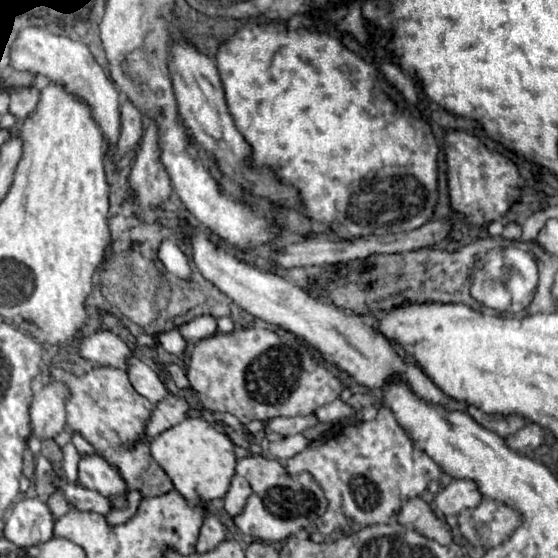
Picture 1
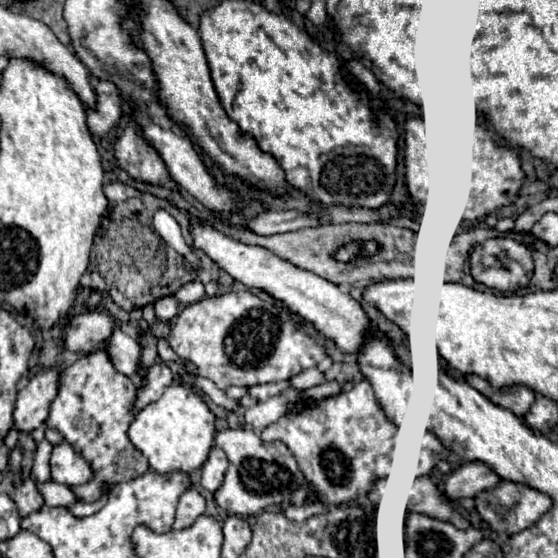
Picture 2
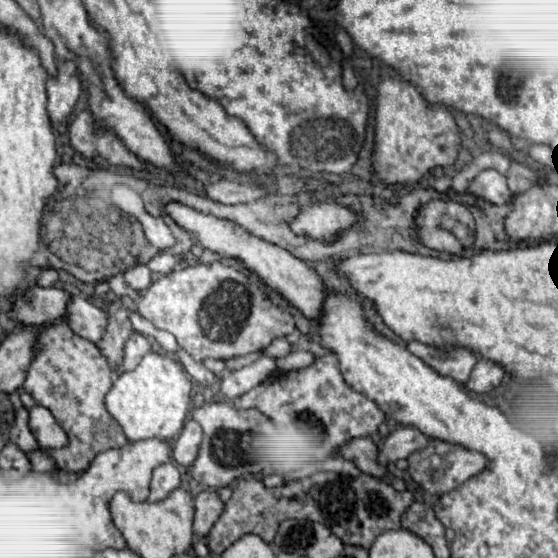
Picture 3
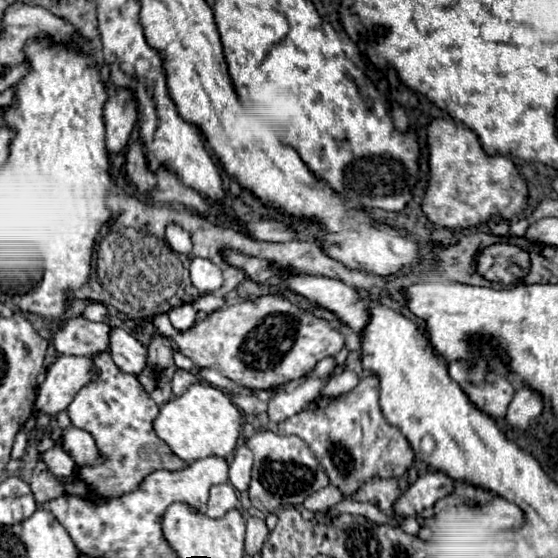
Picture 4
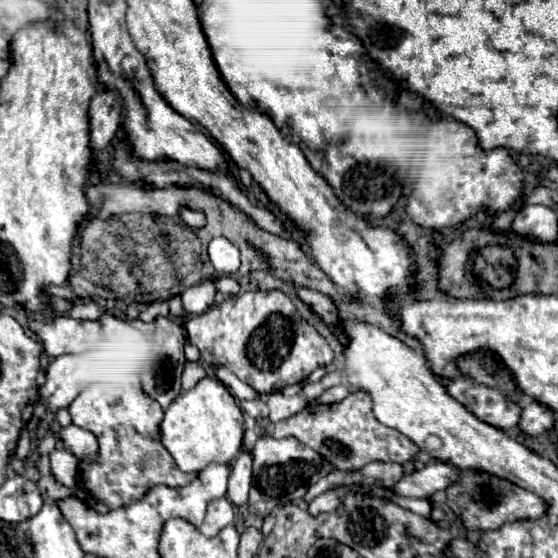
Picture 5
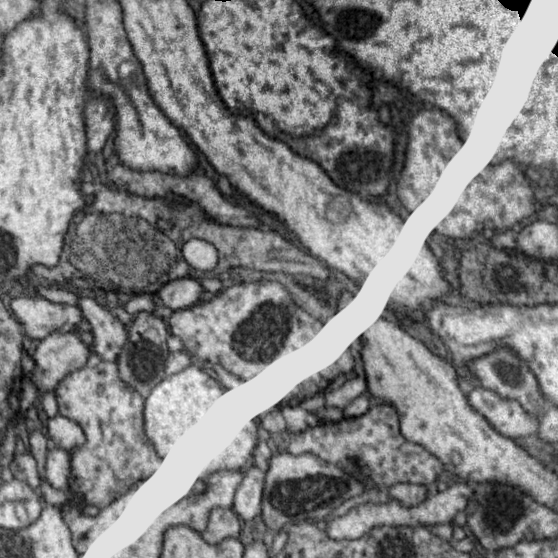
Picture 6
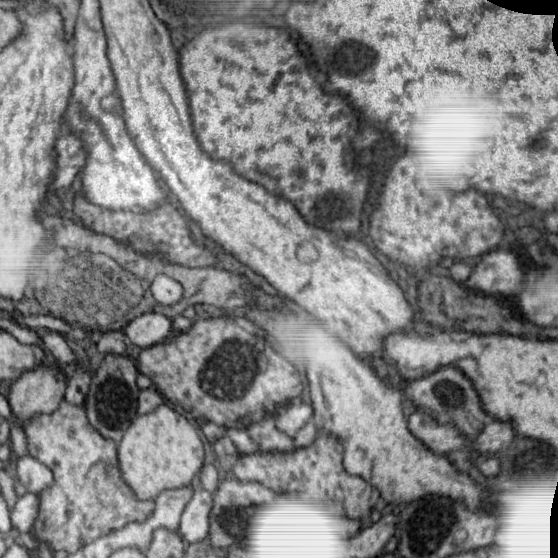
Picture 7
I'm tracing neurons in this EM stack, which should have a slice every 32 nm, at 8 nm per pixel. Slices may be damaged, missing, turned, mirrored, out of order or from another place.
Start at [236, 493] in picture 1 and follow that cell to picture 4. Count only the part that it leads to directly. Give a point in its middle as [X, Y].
[240, 471]

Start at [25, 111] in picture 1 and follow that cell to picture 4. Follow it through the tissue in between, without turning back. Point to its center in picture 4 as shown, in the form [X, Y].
[4, 99]

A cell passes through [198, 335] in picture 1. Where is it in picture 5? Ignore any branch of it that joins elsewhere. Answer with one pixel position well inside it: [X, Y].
[227, 286]

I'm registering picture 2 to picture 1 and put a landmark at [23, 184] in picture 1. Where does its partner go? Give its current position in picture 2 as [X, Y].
[13, 149]

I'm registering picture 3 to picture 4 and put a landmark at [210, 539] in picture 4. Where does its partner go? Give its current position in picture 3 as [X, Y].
[153, 524]

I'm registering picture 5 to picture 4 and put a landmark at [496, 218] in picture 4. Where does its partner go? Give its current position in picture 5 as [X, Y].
[487, 206]

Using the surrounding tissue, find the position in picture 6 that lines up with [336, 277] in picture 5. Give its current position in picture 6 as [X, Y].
[333, 260]

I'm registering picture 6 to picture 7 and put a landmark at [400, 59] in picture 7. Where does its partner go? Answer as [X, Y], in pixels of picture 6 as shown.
[404, 20]

